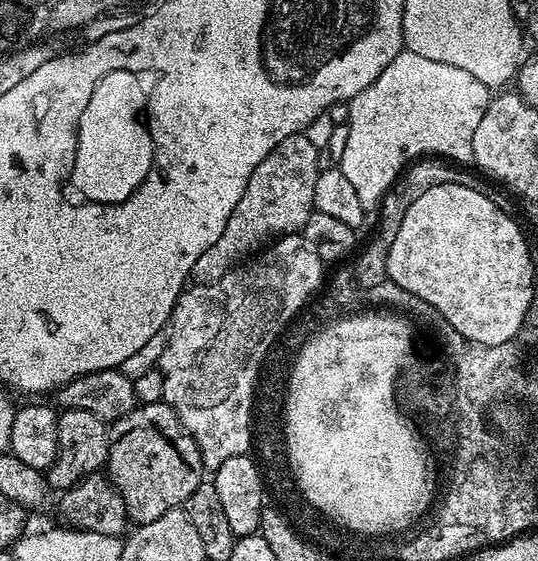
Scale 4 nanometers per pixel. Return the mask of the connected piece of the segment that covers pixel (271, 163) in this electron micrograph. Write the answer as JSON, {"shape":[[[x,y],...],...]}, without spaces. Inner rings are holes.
{"shape":[[[305,132],[296,135],[288,135],[276,147],[272,147],[269,155],[252,171],[252,179],[248,179],[248,187],[244,187],[244,195],[240,195],[240,203],[232,211],[228,219],[228,227],[224,227],[224,235],[196,259],[193,280],[199,285],[216,283],[225,273],[231,269],[241,266],[247,259],[253,258],[259,251],[267,248],[271,243],[280,237],[288,237],[291,233],[301,233],[302,229],[308,223],[308,219],[316,212],[314,207],[314,196],[316,195],[316,179],[320,172],[318,165],[320,151],[308,143]]]}

